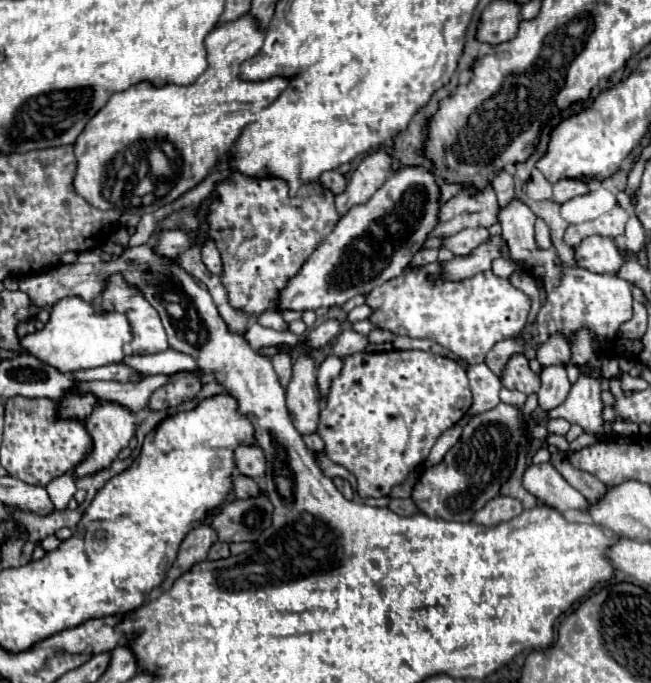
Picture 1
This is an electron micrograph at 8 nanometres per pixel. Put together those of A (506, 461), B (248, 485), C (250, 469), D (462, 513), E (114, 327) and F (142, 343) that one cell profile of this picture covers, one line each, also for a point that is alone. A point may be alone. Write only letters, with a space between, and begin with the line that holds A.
A D
B
C
E
F

